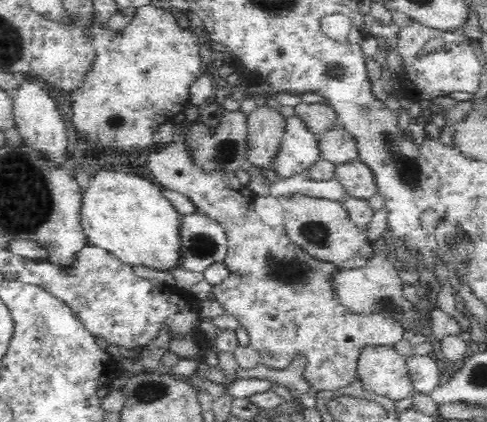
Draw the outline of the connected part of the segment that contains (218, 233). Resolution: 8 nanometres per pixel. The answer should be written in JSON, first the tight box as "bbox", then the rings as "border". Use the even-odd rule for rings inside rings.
{"bbox":[180,213,228,272],"border":[[[199,213],[181,219],[183,261],[180,268],[204,272],[211,265],[224,261],[228,253],[228,238],[221,224]]]}

